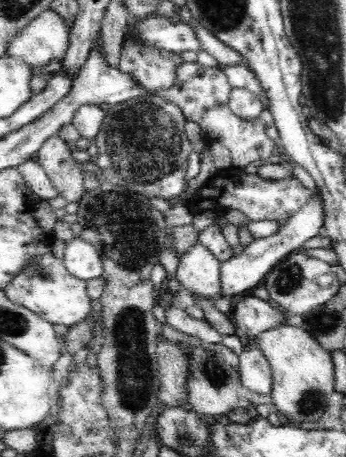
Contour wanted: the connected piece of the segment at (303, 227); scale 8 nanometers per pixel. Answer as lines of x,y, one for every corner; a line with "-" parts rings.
319,192
312,193
308,202
293,216
286,220
278,229
276,234
266,238
253,240
239,255
234,255
230,260
221,262
220,279
222,279
222,296
236,299
250,292
251,289
262,284
265,274
268,274
277,262
292,254
294,250
303,246
306,240
323,233
324,224
324,205
322,195

